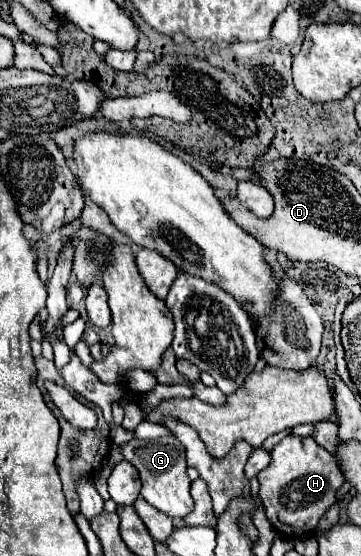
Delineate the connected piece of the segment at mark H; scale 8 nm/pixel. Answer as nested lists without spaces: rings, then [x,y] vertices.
[[[297,435],[281,439],[273,447],[271,457],[271,465],[257,475],[261,483],[259,497],[263,501],[267,519],[271,521],[271,525],[275,525],[277,515],[281,525],[275,525],[275,529],[287,539],[309,535],[309,531],[315,533],[321,515],[337,501],[337,489],[345,481],[335,459],[315,439]]]

